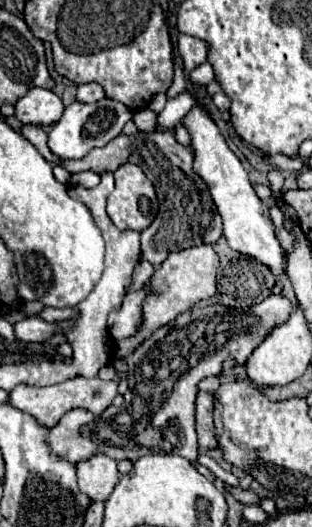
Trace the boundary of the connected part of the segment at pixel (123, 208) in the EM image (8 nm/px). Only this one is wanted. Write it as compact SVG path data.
M125 163L115 173L115 189L107 199L107 215L117 229L143 231L157 217L159 201L141 167Z

